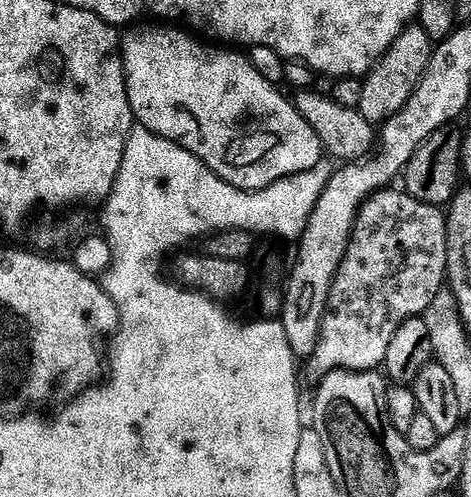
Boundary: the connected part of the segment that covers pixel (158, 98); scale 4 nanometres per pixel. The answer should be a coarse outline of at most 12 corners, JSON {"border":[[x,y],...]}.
{"border":[[121,39],[138,126],[242,191],[325,148],[246,54]]}

